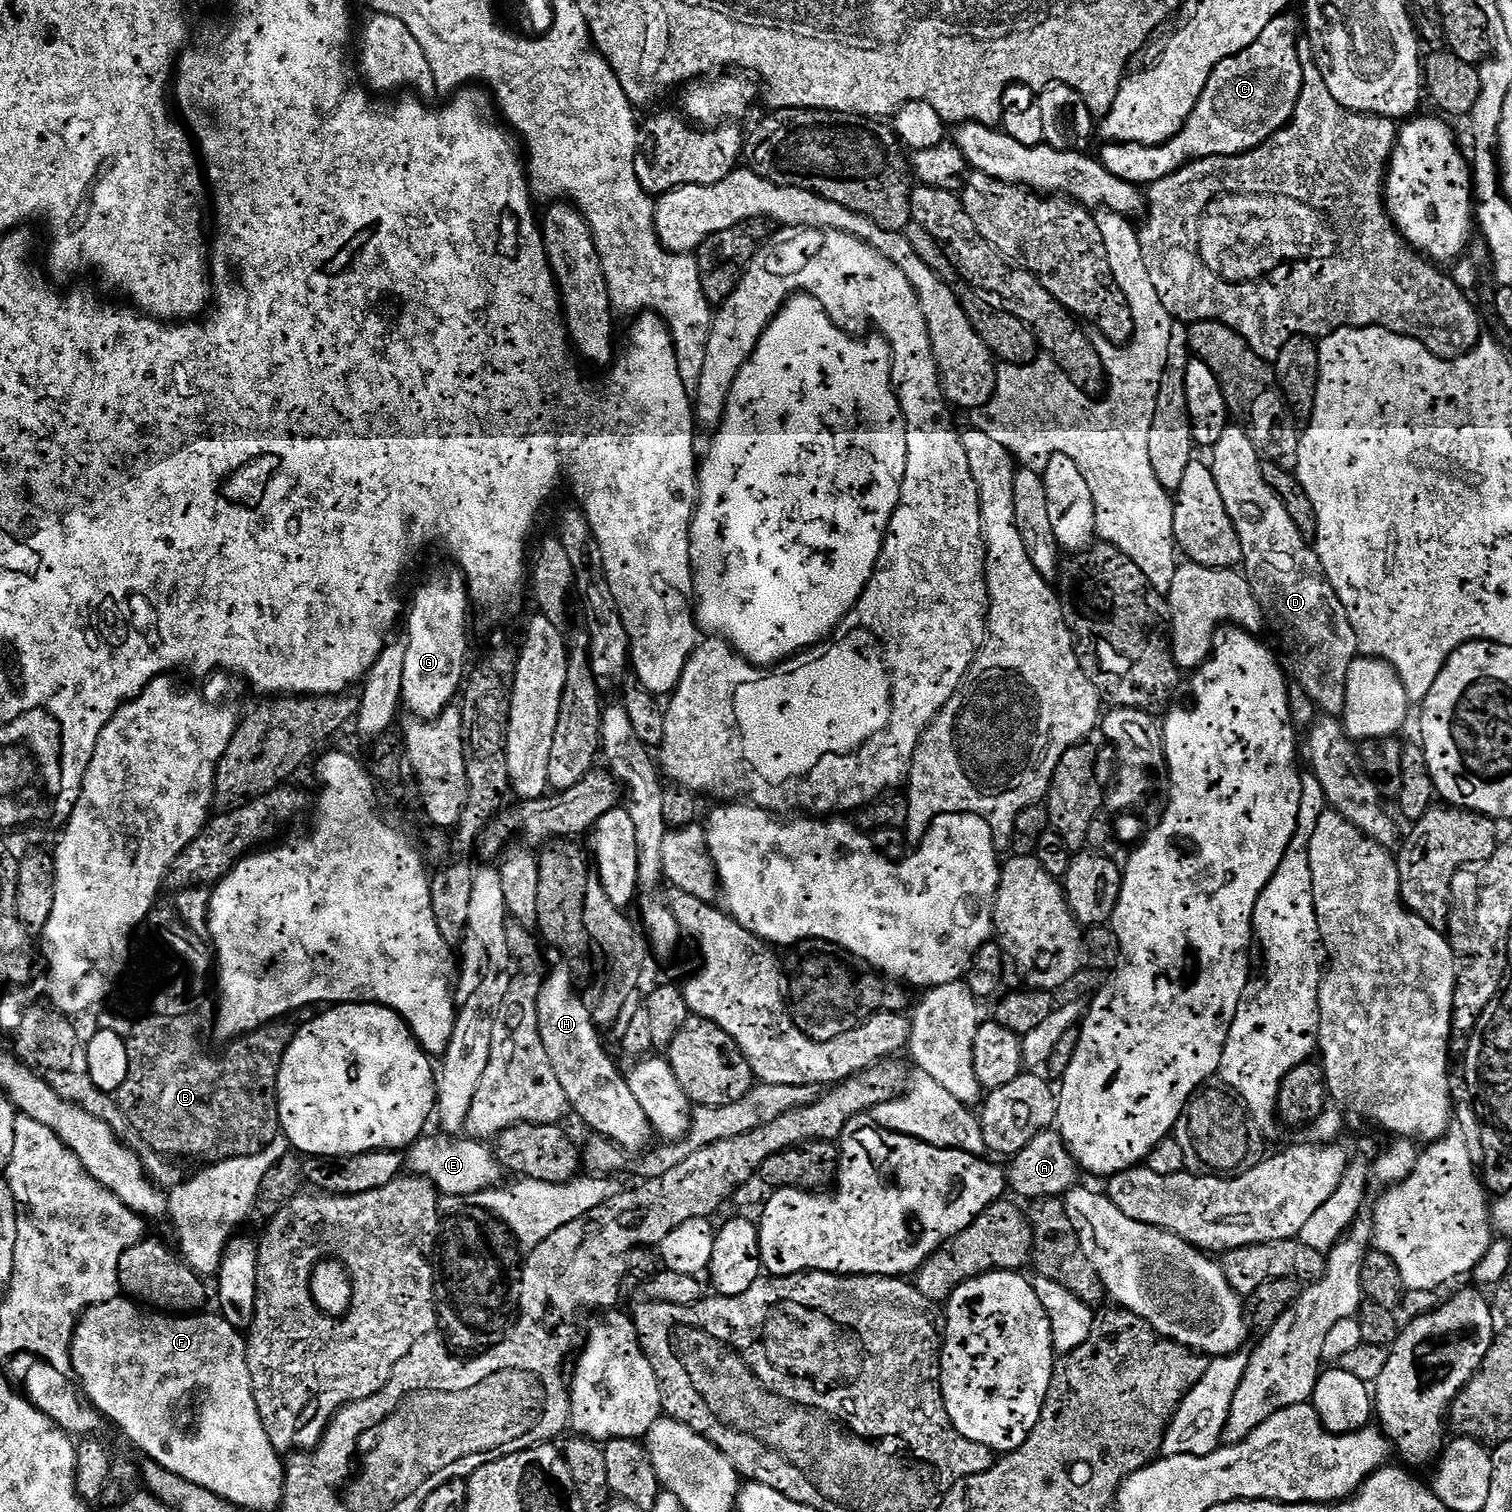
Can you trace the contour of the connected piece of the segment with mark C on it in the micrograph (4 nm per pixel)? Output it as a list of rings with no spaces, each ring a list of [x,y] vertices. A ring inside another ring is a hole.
[[[1281,14],[1248,48],[1237,56],[1226,58],[1210,74],[1202,98],[1198,98],[1190,118],[1173,139],[1148,147],[1140,143],[1105,143],[1098,159],[1108,173],[1120,181],[1137,186],[1151,186],[1155,181],[1176,172],[1194,160],[1207,156],[1241,156],[1292,121],[1295,99],[1284,93],[1284,76],[1302,77],[1302,52],[1296,49],[1296,20],[1292,14]]]

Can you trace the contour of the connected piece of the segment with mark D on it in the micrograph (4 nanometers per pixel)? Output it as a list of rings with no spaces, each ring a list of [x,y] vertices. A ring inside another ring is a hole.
[[[1229,426],[1210,450],[1210,456],[1212,477],[1218,486],[1218,494],[1222,494],[1222,506],[1226,506],[1226,514],[1230,514],[1230,522],[1234,522],[1234,530],[1242,546],[1242,572],[1248,578],[1248,585],[1260,609],[1264,611],[1267,627],[1276,631],[1281,646],[1288,651],[1288,660],[1296,671],[1295,683],[1304,691],[1304,695],[1321,713],[1339,717],[1346,702],[1346,674],[1358,658],[1358,645],[1354,626],[1350,626],[1350,618],[1326,578],[1315,547],[1298,530],[1298,526],[1294,526],[1280,496],[1266,486],[1266,478],[1262,478],[1260,455],[1254,450],[1254,442],[1250,442],[1243,427]]]

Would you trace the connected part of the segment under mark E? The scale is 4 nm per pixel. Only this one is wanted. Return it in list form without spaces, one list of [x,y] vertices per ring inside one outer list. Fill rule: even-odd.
[[[425,1134],[407,1149],[406,1168],[413,1176],[429,1180],[437,1193],[450,1195],[473,1195],[501,1183],[502,1169],[495,1151],[487,1143],[471,1138],[453,1138],[447,1134]]]

